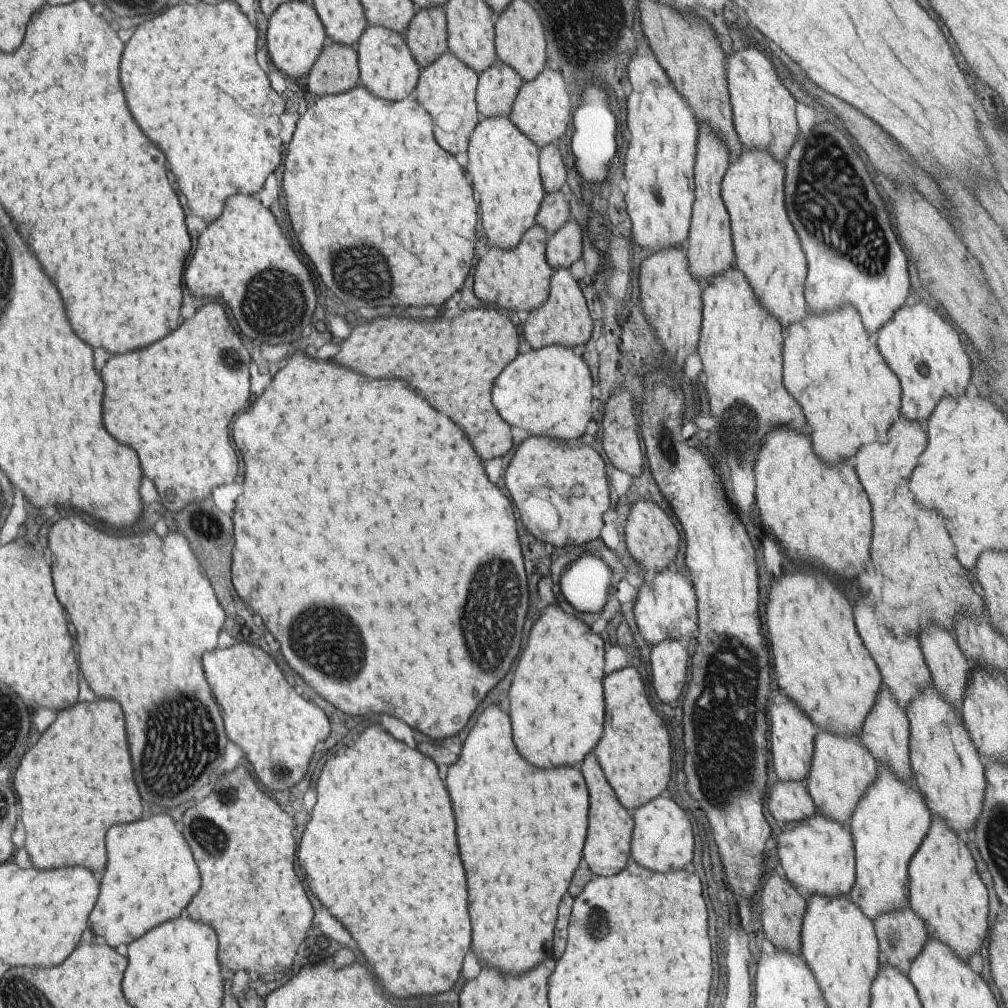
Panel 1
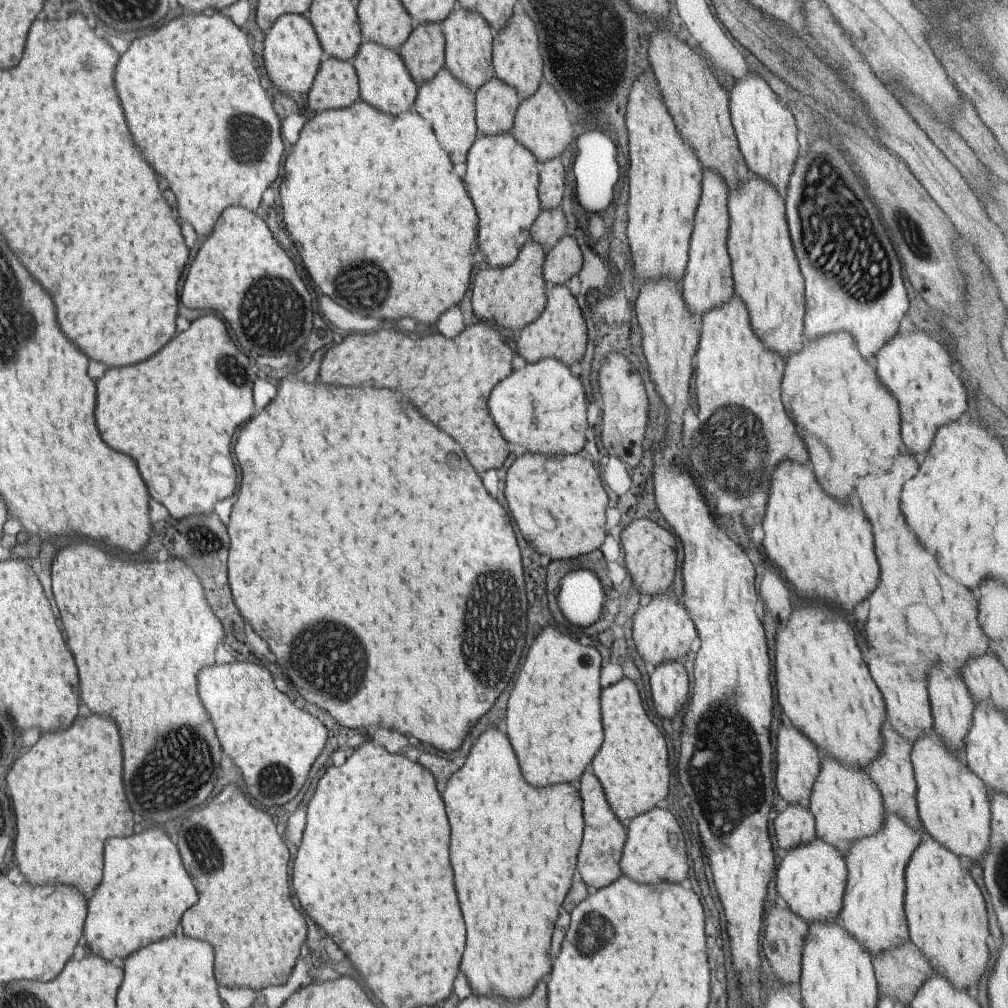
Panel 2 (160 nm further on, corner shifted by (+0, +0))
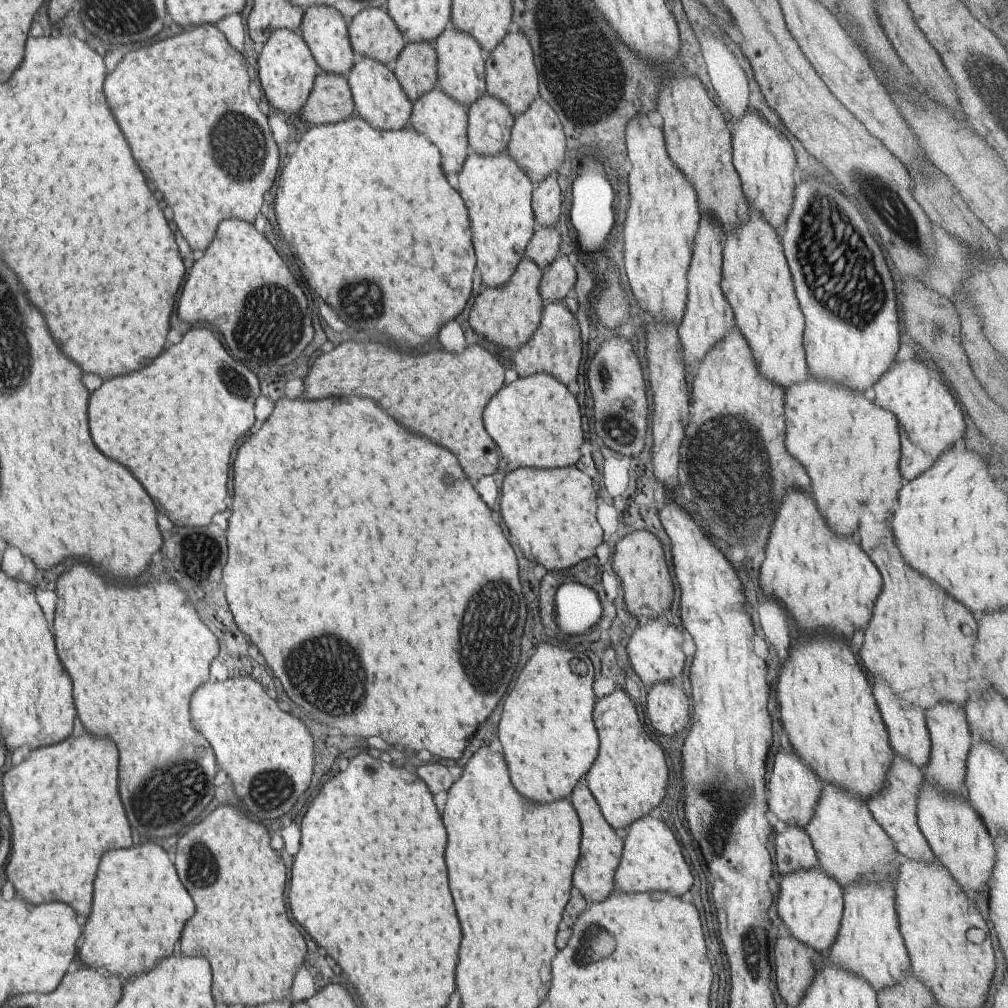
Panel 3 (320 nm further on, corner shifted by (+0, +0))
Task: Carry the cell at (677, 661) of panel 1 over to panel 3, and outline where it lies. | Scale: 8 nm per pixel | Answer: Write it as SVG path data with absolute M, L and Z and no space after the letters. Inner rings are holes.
M658 682L648 688L646 712L652 728L674 739L690 720L690 704L680 682Z

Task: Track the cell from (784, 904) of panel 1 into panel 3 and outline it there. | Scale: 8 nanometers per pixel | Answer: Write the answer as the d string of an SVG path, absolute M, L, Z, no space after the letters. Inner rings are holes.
M778 935L774 945L774 976L776 976L780 996L784 998L786 1005L796 1007L800 1004L806 990L814 982L816 972L820 972L820 970L822 970L822 955L814 948L806 946L804 942L796 940L794 936L784 938Z

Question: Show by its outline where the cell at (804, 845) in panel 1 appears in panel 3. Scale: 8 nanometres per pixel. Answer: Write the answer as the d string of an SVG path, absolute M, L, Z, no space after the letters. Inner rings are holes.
M821 867L784 874L778 895L778 915L796 940L814 948L818 953L828 952L838 937L843 914L843 889Z

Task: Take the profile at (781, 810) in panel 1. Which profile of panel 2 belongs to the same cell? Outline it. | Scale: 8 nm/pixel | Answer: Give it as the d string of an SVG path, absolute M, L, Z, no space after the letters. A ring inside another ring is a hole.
M788 803L784 812L773 814L772 819L781 853L810 844L816 838L813 814L800 805Z

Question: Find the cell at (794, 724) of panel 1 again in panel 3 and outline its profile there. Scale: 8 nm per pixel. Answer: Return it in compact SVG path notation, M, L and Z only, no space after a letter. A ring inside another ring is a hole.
M782 748L778 751L767 788L768 807L770 811L774 812L778 821L782 820L788 827L805 829L816 812L816 804L822 796L822 788L823 781L820 780L820 776L810 766L800 762L800 758L796 756L794 750L785 752Z

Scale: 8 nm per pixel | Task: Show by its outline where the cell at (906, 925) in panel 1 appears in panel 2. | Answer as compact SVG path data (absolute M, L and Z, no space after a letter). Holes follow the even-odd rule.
M907 940L904 945L894 947L887 953L881 953L874 957L873 967L880 996L886 995L897 999L907 1007L912 1002L919 988L934 974L930 963L910 940Z

